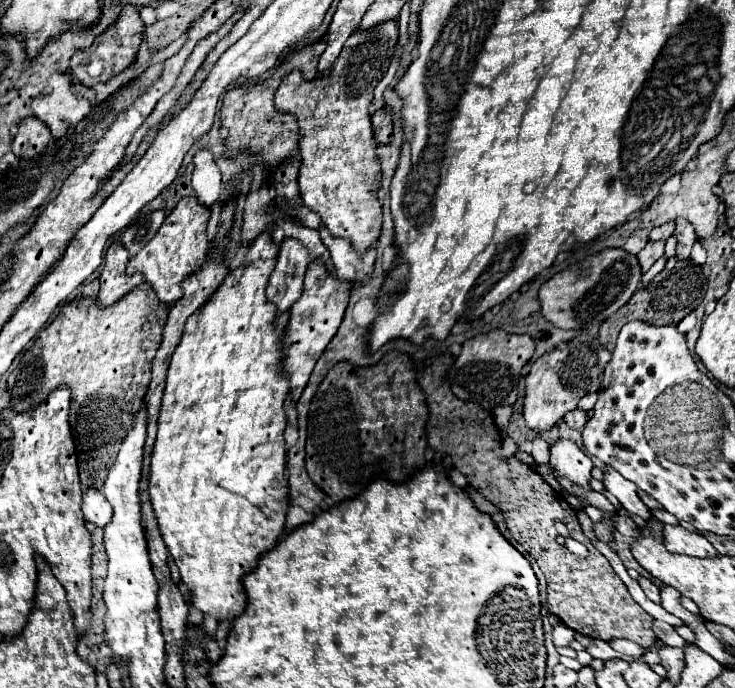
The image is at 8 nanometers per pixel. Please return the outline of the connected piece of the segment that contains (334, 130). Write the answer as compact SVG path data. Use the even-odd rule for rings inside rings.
M384 22L372 30L356 30L344 44L340 56L330 68L330 74L306 82L300 72L290 72L276 90L274 106L284 114L292 114L300 126L300 156L302 166L298 174L300 196L304 204L322 218L322 226L334 236L344 238L352 248L364 256L368 248L378 240L382 228L382 206L378 202L380 188L380 160L376 156L376 140L372 134L372 122L368 106L374 98L374 88L388 70L390 58L398 42L398 22Z

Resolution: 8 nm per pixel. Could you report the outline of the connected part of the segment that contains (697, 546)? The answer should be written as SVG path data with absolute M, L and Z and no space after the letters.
M664 524L662 536L664 536L664 546L672 554L686 554L686 556L696 556L696 558L718 556L714 546L700 532L690 532L682 528L680 524L678 526Z

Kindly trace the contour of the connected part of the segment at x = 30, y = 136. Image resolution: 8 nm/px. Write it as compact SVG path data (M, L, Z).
M36 116L24 118L18 124L18 132L12 140L12 152L20 158L34 158L36 154L44 152L50 138L50 128L42 120L38 120Z

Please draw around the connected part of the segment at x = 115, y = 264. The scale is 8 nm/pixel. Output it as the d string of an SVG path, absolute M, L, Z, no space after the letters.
M114 242L106 250L104 270L98 278L100 292L96 296L96 304L100 308L108 308L108 306L116 304L124 294L128 294L130 290L134 290L136 286L140 286L144 282L144 278L140 274L126 276L126 262L128 262L128 250L120 242Z

